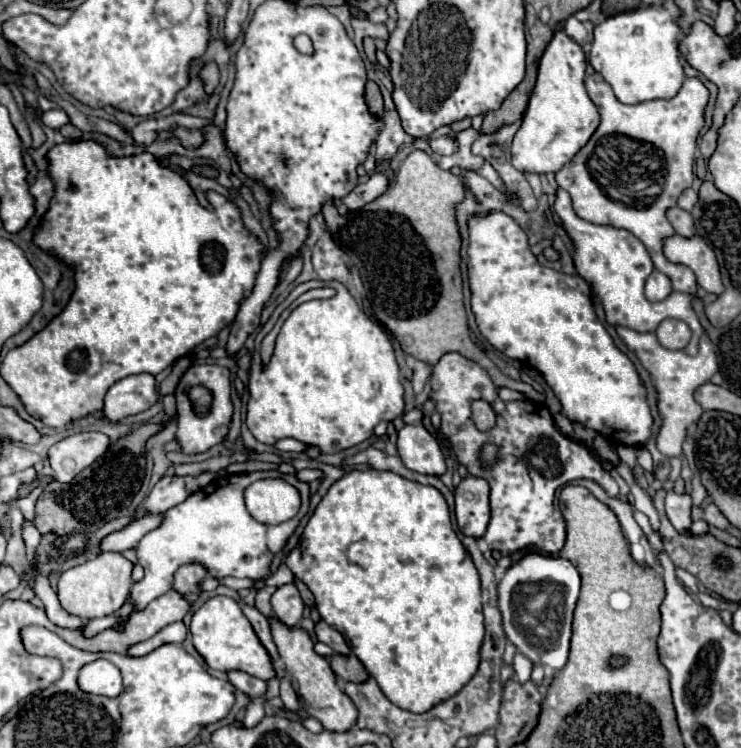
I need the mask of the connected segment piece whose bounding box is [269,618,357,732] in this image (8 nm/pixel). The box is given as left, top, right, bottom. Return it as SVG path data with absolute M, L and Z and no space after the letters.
M271 618L269 622L271 622L271 632L273 632L275 646L279 650L279 656L285 662L289 676L297 684L297 692L299 692L297 696L303 702L303 710L309 716L317 718L325 730L331 730L331 732L351 730L357 722L357 708L355 708L355 704L351 704L351 698L337 686L335 674L333 674L329 662L313 650L313 642L311 642L309 634L301 628L291 630L275 618Z

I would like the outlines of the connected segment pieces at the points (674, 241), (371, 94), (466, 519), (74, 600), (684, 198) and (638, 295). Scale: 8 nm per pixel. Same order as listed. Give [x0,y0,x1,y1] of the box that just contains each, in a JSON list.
[[663,234,725,294],[365,82,383,118],[455,476,489,538],[57,552,133,620],[677,188,697,212],[555,188,703,356]]

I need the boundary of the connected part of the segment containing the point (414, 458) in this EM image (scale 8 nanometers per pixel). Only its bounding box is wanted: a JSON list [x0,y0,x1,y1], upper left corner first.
[397,424,447,476]

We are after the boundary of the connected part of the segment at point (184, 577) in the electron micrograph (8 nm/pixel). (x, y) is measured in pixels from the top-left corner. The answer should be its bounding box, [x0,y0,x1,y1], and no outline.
[175,564,207,604]

